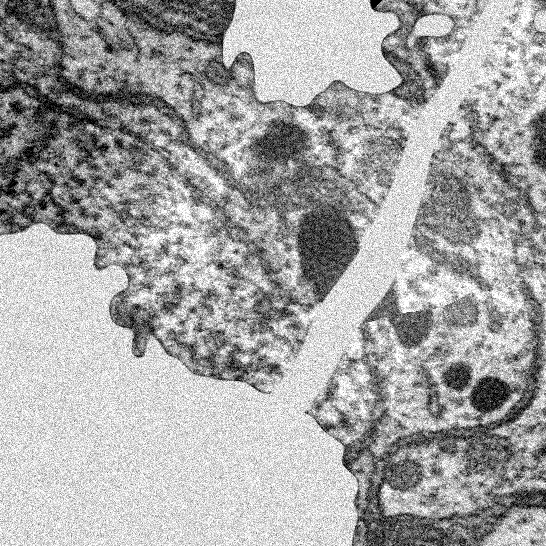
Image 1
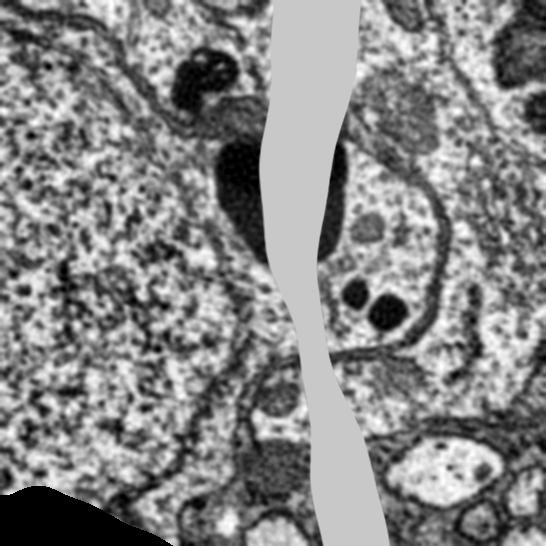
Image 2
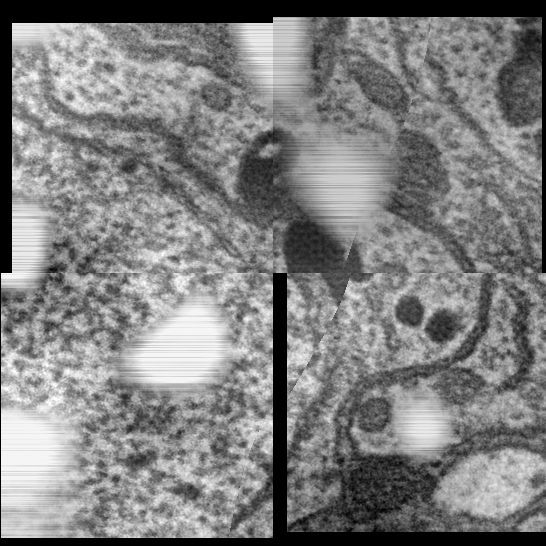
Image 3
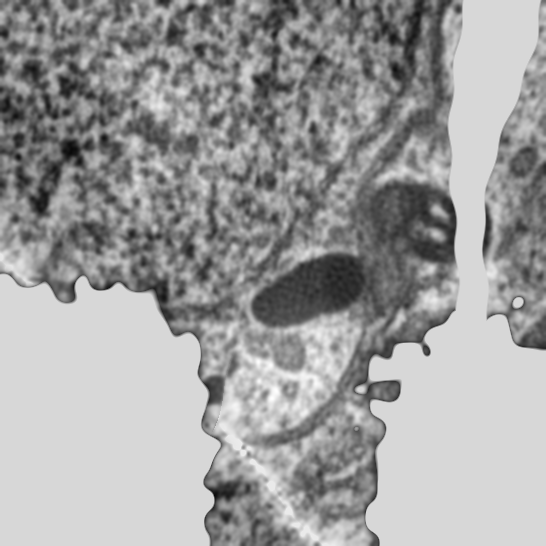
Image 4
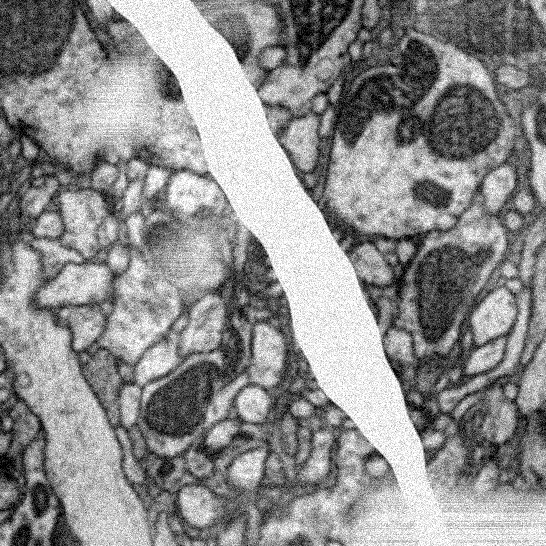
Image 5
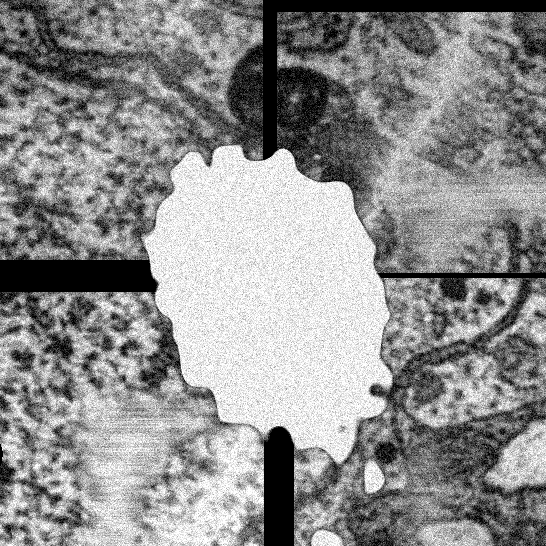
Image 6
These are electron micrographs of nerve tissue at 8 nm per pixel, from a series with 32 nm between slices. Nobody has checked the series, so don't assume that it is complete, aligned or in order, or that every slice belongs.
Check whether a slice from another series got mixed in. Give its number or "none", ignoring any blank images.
5

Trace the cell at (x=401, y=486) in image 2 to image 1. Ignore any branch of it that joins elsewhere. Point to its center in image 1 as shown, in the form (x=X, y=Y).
(x=532, y=542)

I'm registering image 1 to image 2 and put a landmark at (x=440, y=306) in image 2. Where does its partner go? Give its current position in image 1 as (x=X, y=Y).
(x=538, y=387)

